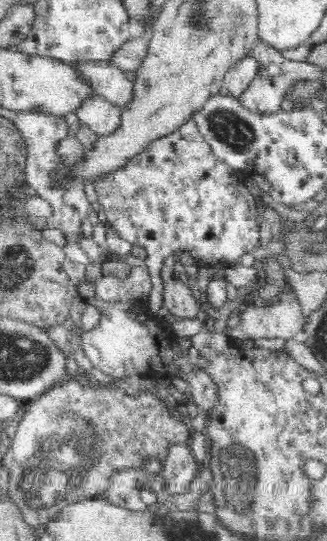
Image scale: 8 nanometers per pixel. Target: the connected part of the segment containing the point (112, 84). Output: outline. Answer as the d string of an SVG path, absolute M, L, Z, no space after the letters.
M111 61L81 63L75 68L78 68L83 77L90 82L96 95L104 97L108 102L122 109L133 103L134 84Z

